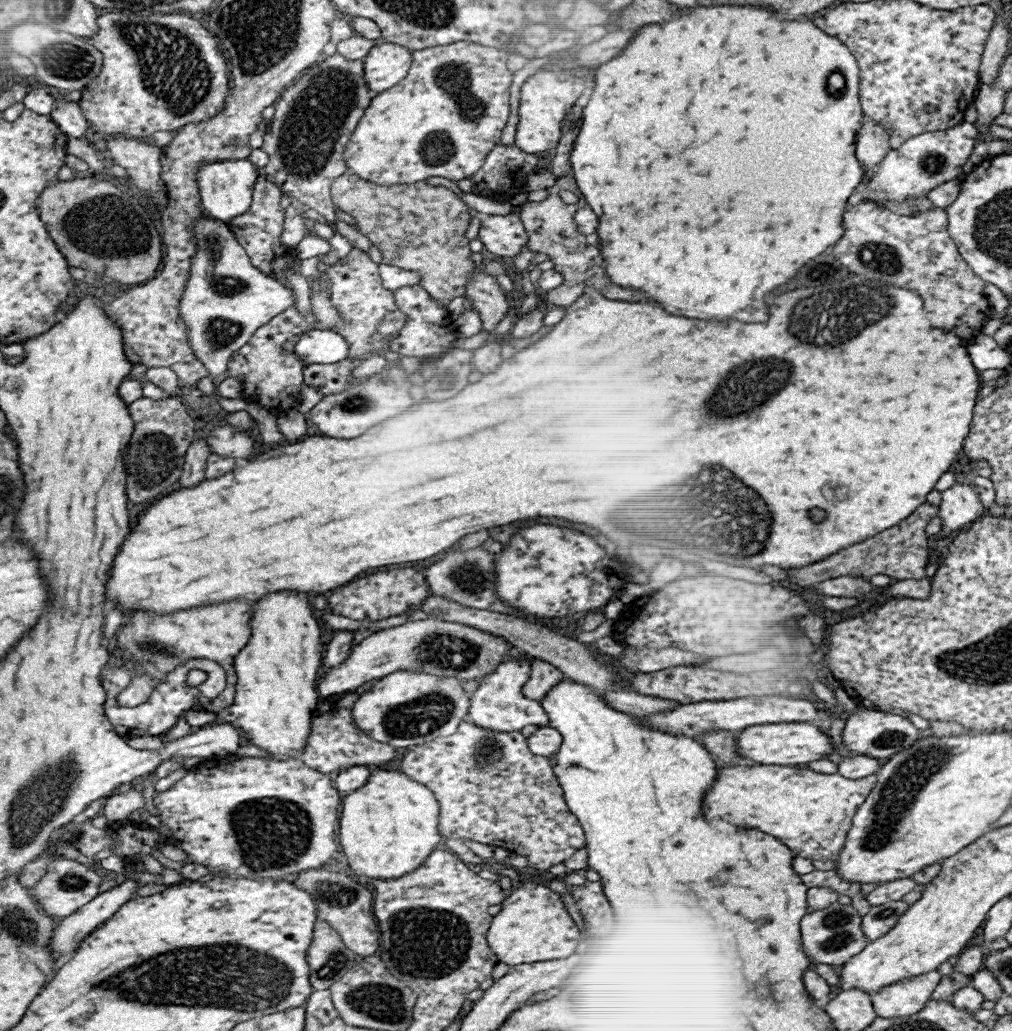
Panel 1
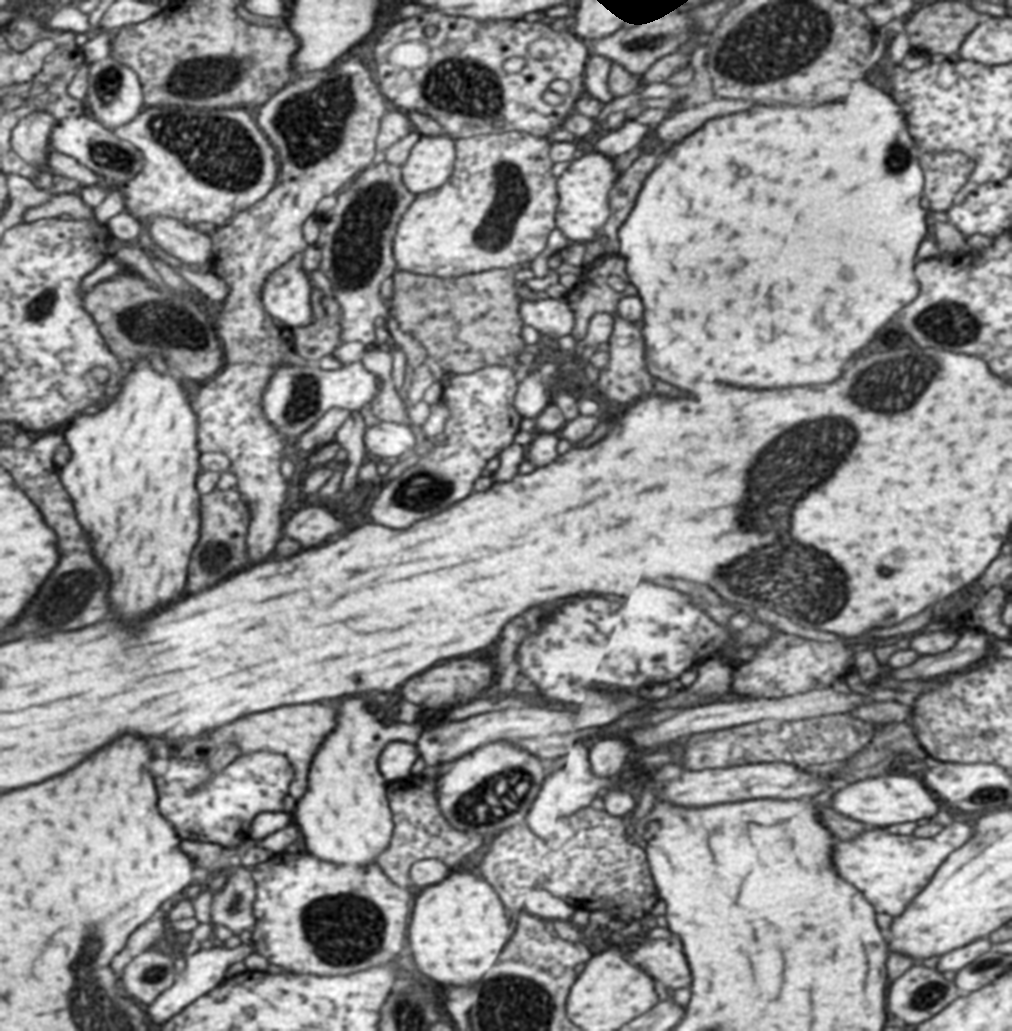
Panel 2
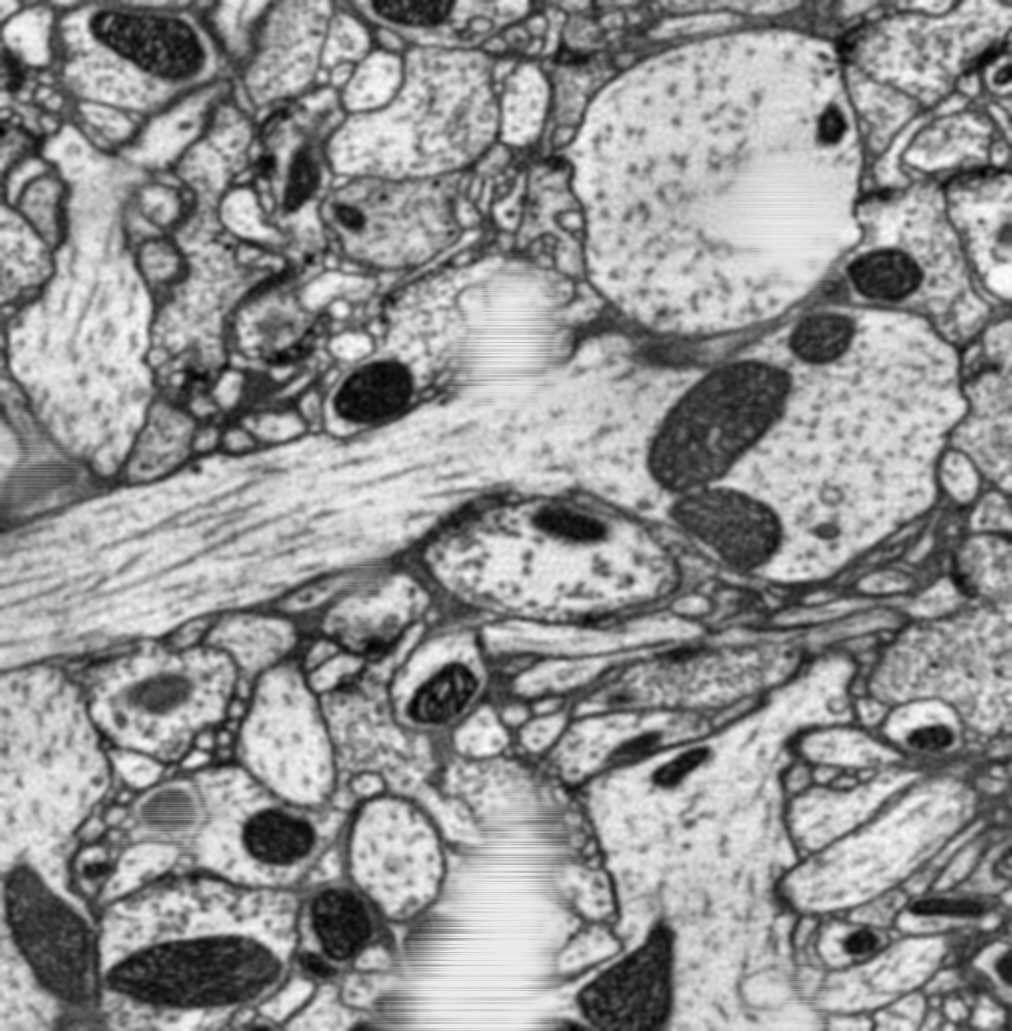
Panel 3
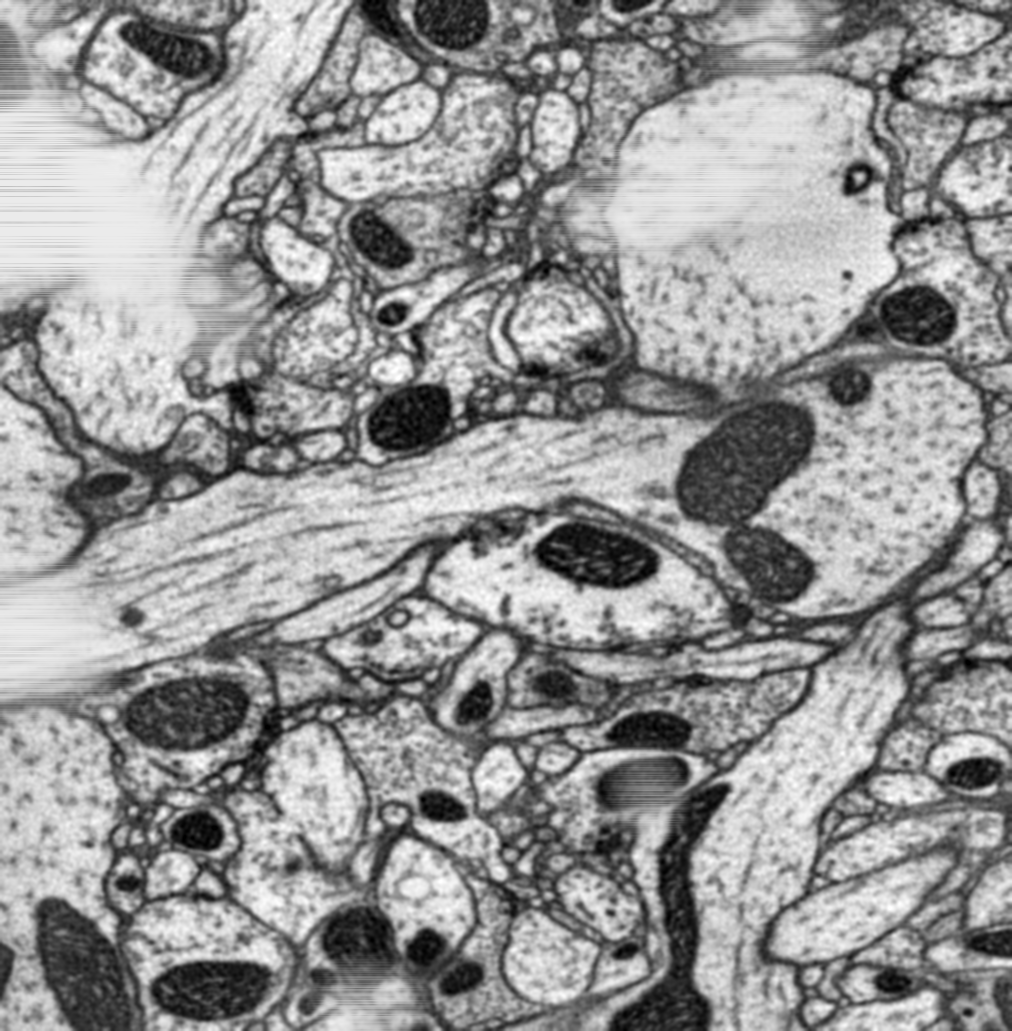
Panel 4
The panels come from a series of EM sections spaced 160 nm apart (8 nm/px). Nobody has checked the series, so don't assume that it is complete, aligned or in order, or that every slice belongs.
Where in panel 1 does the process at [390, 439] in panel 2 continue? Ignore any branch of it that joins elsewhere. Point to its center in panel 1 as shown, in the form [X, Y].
[315, 347]

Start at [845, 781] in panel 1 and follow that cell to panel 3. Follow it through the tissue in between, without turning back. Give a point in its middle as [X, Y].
[819, 815]

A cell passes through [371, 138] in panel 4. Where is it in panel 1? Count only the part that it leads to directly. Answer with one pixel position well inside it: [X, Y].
[386, 65]

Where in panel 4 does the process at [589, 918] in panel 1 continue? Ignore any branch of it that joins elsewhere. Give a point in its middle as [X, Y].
[592, 898]

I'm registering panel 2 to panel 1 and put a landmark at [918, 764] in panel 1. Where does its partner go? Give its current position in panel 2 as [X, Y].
[994, 819]

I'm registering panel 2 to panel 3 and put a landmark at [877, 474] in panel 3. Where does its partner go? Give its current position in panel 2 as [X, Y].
[946, 530]

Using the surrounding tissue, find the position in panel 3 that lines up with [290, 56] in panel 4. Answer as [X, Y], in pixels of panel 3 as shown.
[254, 34]

